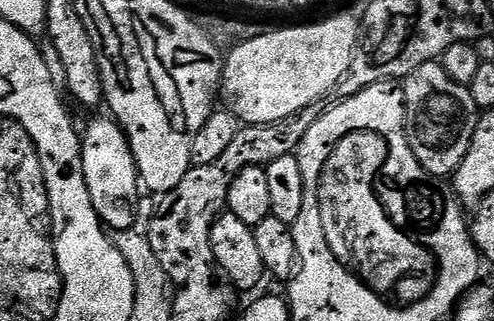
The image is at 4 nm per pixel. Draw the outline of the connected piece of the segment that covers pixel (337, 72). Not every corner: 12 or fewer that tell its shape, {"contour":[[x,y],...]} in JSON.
{"contour":[[360,24],[263,31],[225,53],[221,99],[243,125],[325,101]]}

